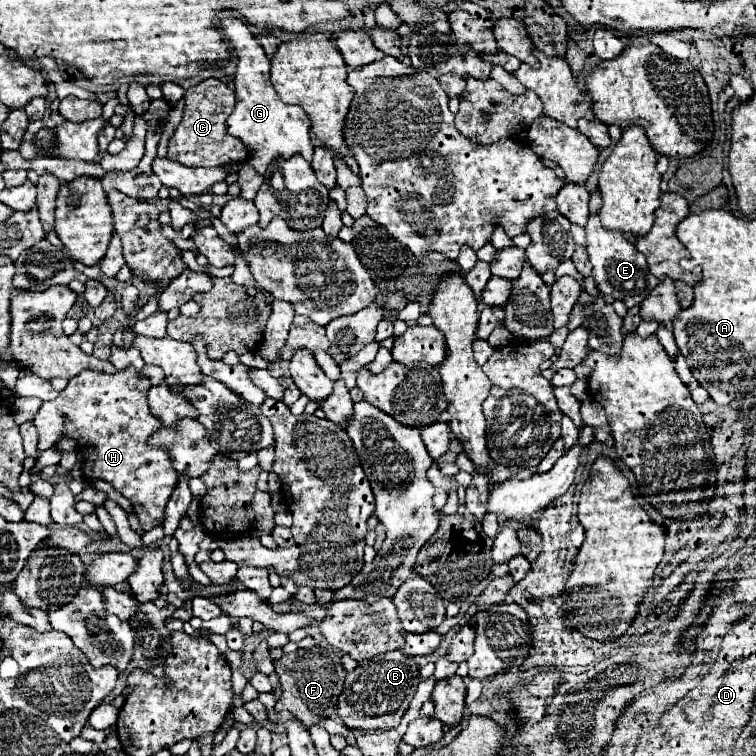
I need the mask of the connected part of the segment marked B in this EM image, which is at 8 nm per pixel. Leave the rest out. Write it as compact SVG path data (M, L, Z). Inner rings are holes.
M402 650L386 652L382 656L360 662L348 676L344 692L338 698L336 714L348 728L360 730L392 730L400 724L404 712L410 708L410 700L420 682L420 668L412 656Z

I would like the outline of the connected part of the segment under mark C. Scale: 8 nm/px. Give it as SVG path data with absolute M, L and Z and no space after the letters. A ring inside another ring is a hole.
M208 78L192 88L186 90L186 102L184 102L184 116L180 126L170 138L168 144L168 158L178 160L186 166L224 166L234 162L244 162L248 156L248 150L242 142L238 142L234 136L226 134L226 112L232 112L234 108L234 90L226 86L224 82L216 78Z

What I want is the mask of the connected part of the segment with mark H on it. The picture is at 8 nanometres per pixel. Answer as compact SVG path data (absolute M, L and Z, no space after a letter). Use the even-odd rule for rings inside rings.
M134 366L118 370L116 374L84 370L70 378L68 386L54 400L42 402L32 420L38 428L38 450L54 448L62 438L76 440L82 450L92 448L84 458L82 478L88 482L96 478L112 484L116 492L132 502L134 512L140 516L140 524L148 530L162 524L166 518L164 508L180 476L170 456L148 444L148 438L162 428L160 418L148 408L146 394L150 386L148 376L140 374Z

